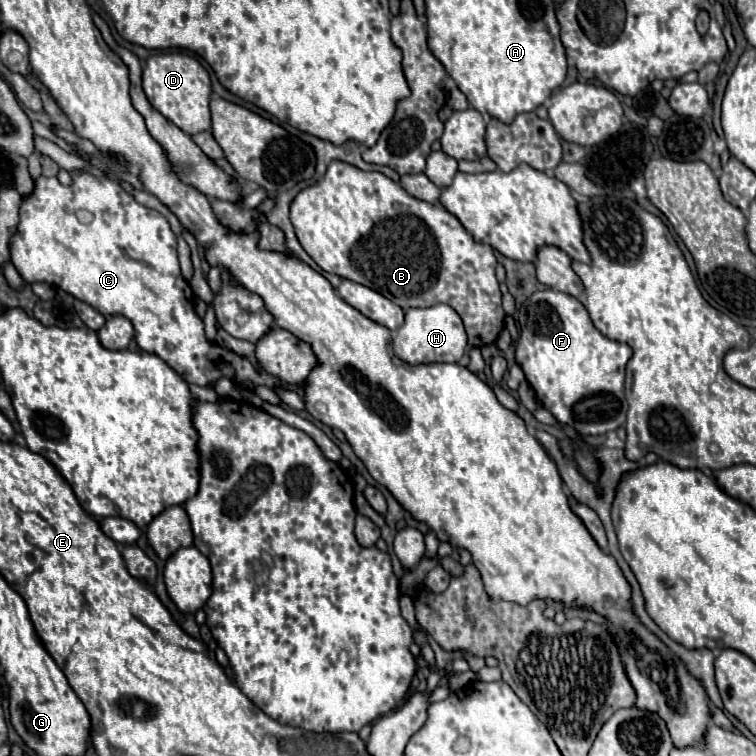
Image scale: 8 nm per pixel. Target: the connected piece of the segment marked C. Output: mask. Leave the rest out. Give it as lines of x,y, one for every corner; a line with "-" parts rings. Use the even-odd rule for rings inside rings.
83,168
73,170
71,180
73,182
69,186
63,186
57,178
39,176
35,180
33,192
21,198
19,224
15,234
9,238
9,254
11,264
17,268
21,278
25,276
27,284
53,284
73,294
81,302
95,306
95,310
99,310
103,316
119,314
129,318
135,328
135,340
141,346
141,350
157,354
189,384
209,386
219,376
227,376
247,390
253,390
259,384
267,384
269,388
281,384
267,372
255,370
247,358
207,342
203,332
203,320
193,308
193,292
189,284
185,288
185,280
181,278
180,264
177,260
177,238
163,214
135,202
131,194
127,194
117,182
109,180
107,176
93,176
-
165,344
173,344
173,350
169,352

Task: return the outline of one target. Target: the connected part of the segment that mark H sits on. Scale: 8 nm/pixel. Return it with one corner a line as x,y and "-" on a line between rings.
435,304
429,308
411,308
405,314
403,326
395,332
393,350
395,356
409,364
423,362
459,362
468,347
467,334
459,314
447,304

